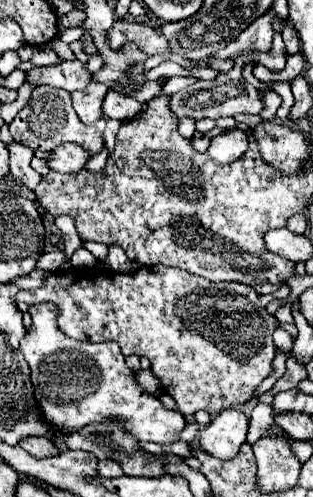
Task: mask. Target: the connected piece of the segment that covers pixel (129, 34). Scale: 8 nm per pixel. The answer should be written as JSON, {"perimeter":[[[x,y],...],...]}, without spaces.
{"perimeter":[[[124,19],[114,21],[114,27],[106,31],[106,41],[112,47],[112,51],[120,51],[120,47],[128,43],[134,43],[142,53],[150,55],[168,51],[168,41],[160,39],[160,35],[156,35],[150,25],[124,21]]]}

